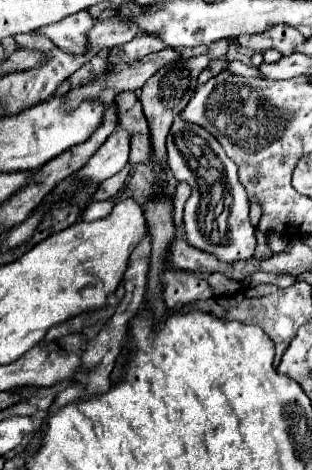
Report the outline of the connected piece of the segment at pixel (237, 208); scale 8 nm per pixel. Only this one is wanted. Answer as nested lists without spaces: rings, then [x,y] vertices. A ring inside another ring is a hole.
[[[178,116],[168,134],[168,164],[178,182],[186,182],[192,188],[192,196],[184,208],[184,232],[190,246],[214,254],[222,262],[250,260],[254,256],[256,238],[248,218],[248,196],[238,180],[236,164],[226,156],[218,140],[202,130],[202,126],[194,126]],[[196,136],[208,144],[220,162],[202,162],[204,150],[192,142]]]

